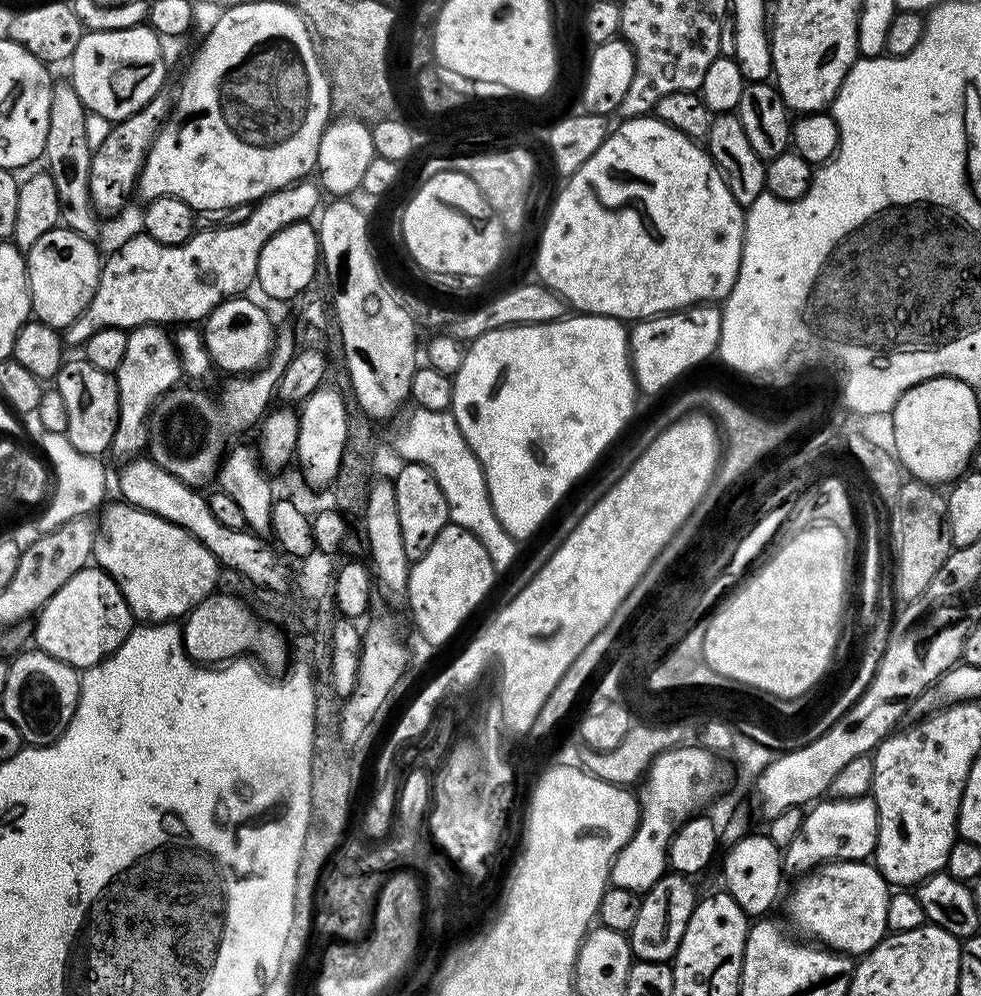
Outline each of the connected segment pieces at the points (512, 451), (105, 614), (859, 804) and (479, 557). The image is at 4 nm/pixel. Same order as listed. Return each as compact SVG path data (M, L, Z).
M572 314L569 320L564 319L556 318L551 322L539 324L517 324L510 328L495 328L482 334L467 345L462 358L462 366L456 371L456 375L451 381L450 411L452 417L456 419L456 425L460 428L461 435L464 436L484 471L486 490L498 522L504 527L505 532L517 542L523 542L527 536L534 535L543 526L544 519L565 499L564 488L569 488L572 480L577 480L580 472L585 472L588 464L594 462L596 452L600 452L600 448L604 448L604 444L608 444L608 440L612 440L612 432L620 429L620 424L624 424L624 416L628 416L628 408L632 408L632 387L637 382L630 363L629 333L626 331L625 325L619 320L612 319L611 316L593 316L591 314Z
M89 566L71 576L48 599L35 620L35 647L77 670L92 668L116 652L134 627L134 613L116 581L98 566Z
M871 795L828 799L813 803L805 811L802 830L798 830L794 842L790 842L790 846L782 852L782 868L785 873L807 874L821 864L831 864L838 860L864 862L875 853L880 815L876 809L876 801Z
M449 523L442 534L434 538L434 546L408 569L406 599L412 611L410 618L420 623L430 640L444 640L454 628L465 627L473 614L476 599L486 590L487 579L491 579L491 560L482 542L466 529Z

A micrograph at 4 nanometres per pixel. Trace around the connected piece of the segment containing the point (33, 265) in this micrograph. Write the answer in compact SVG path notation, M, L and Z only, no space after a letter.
M64 227L51 228L26 252L28 288L32 291L35 319L57 330L67 329L88 309L98 286L102 265L102 256L96 253L97 245L71 227Z

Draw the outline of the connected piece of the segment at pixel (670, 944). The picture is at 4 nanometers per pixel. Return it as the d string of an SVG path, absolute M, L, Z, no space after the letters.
M668 874L659 884L643 893L638 906L638 918L634 918L630 933L632 954L637 961L667 965L676 959L676 951L698 903L698 895L692 889L691 882L687 875Z

